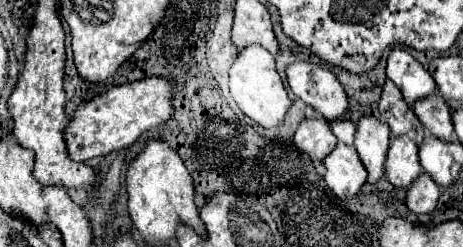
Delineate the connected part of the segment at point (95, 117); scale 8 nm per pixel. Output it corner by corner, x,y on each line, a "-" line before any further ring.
148,76
130,84
114,86
108,92
78,106
74,118
66,128
66,144
70,158
86,162
96,156
106,156
134,144
144,132
164,126
174,116
174,82
158,76

